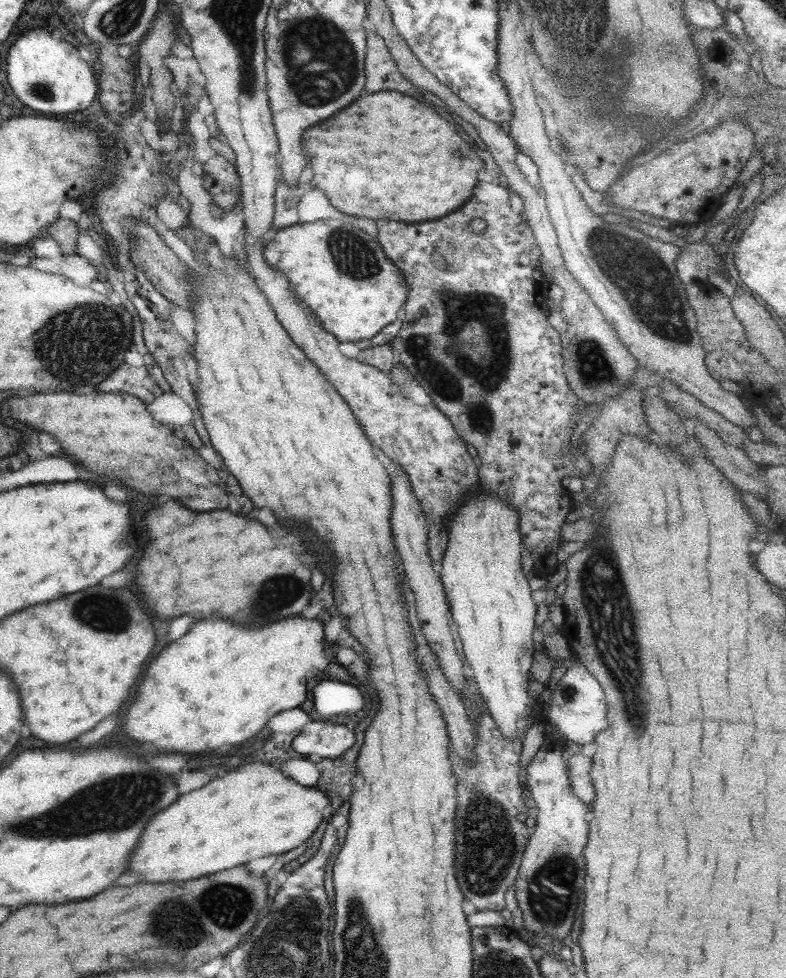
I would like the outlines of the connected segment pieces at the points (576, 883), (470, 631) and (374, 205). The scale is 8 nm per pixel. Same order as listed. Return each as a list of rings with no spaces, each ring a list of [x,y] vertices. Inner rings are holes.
[[[544,740],[526,768],[527,784],[525,786],[537,807],[537,815],[533,832],[530,832],[522,854],[514,882],[514,892],[521,914],[523,914],[523,928],[532,934],[530,936],[532,946],[545,945],[552,939],[563,939],[569,933],[575,920],[577,900],[579,900],[579,892],[581,892],[583,878],[585,878],[583,849],[588,841],[589,827],[586,814],[588,814],[589,807],[573,794],[568,775],[567,756],[563,749],[564,747],[557,742]]]
[[[480,488],[452,512],[450,520],[444,526],[448,541],[439,577],[453,622],[457,626],[463,656],[471,667],[484,708],[497,730],[505,738],[521,742],[527,729],[534,723],[534,716],[538,714],[536,698],[527,693],[528,670],[533,662],[531,655],[534,652],[531,632],[537,608],[529,596],[529,585],[520,569],[520,553],[523,548],[517,513],[498,496],[489,496]]]
[[[375,92],[359,98],[337,116],[318,122],[302,135],[307,163],[313,169],[313,186],[329,198],[335,210],[349,216],[401,222],[427,222],[447,216],[467,202],[477,184],[475,172],[483,168],[483,160],[457,136],[449,122],[439,118],[431,108],[399,92]]]

